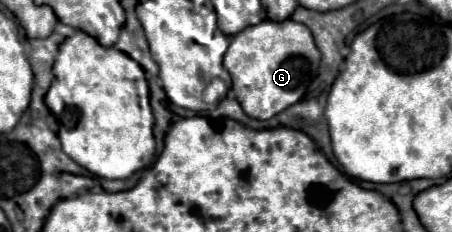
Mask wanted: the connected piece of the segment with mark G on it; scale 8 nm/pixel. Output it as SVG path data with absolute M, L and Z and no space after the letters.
M264 20L248 26L230 38L230 48L224 54L224 68L232 76L232 90L242 110L258 120L268 120L284 108L296 104L320 64L320 52L314 44L310 30L294 20L272 22Z

